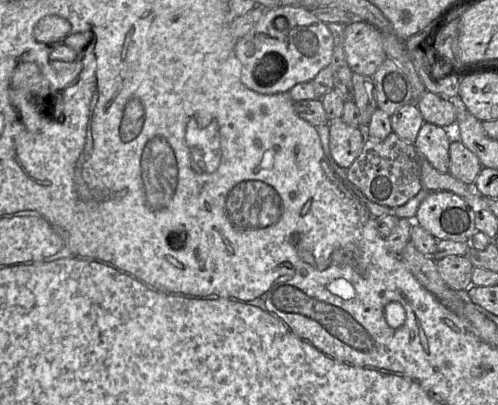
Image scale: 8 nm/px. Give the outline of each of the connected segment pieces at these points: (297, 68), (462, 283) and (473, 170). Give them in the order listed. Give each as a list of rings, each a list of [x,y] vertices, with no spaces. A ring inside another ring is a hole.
[[[281,6],[265,9],[256,25],[245,36],[238,39],[235,45],[235,55],[241,64],[241,82],[248,89],[263,95],[287,93],[298,83],[312,81],[323,68],[330,64],[333,55],[333,42],[333,36],[327,24],[317,19],[307,8]],[[279,17],[285,18],[286,21],[276,28],[272,21]],[[263,70],[281,75],[281,77],[274,84],[273,81],[262,82],[260,80],[260,72]]]
[[[466,255],[445,256],[436,263],[441,278],[454,291],[466,292],[472,285],[474,266]]]
[[[454,137],[450,143],[449,154],[449,173],[466,185],[473,185],[482,169],[478,157],[457,137]]]

